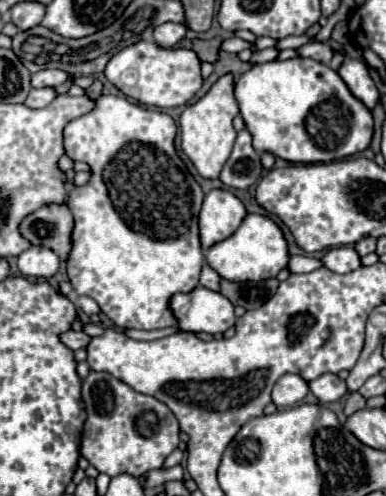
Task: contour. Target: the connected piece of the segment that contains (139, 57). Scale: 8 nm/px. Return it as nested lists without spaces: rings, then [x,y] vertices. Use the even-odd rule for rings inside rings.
[[[136,42],[124,50],[120,50],[104,70],[108,82],[112,82],[118,90],[122,90],[128,98],[158,106],[158,108],[176,108],[188,104],[194,94],[202,88],[200,74],[200,58],[194,50],[188,48],[164,48],[156,42]]]

